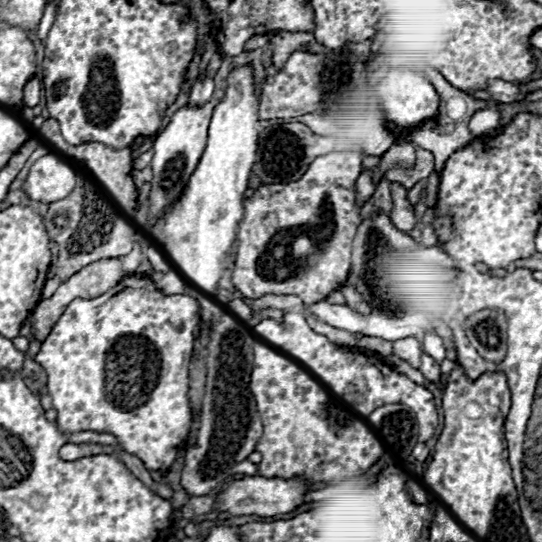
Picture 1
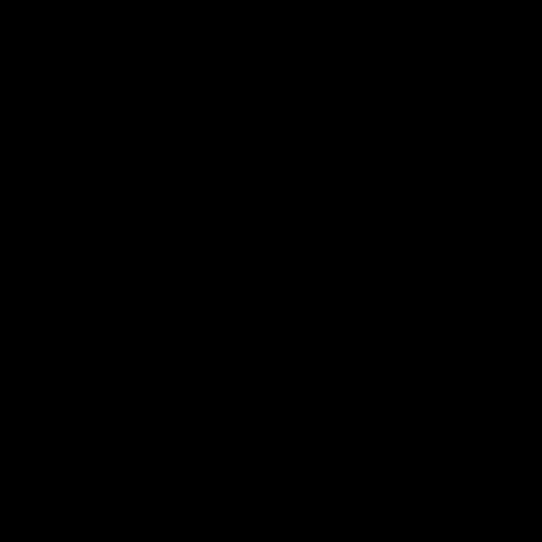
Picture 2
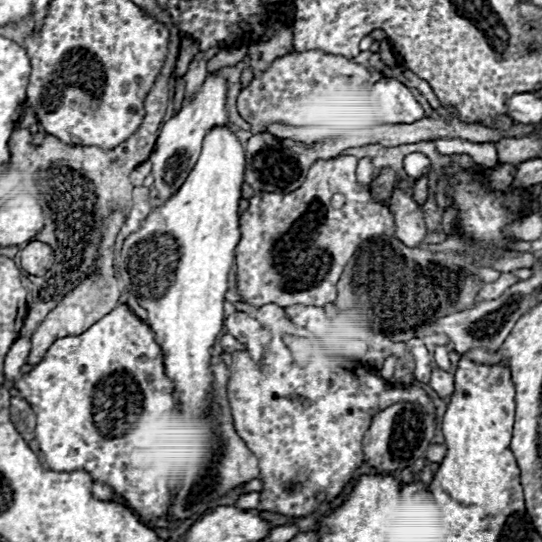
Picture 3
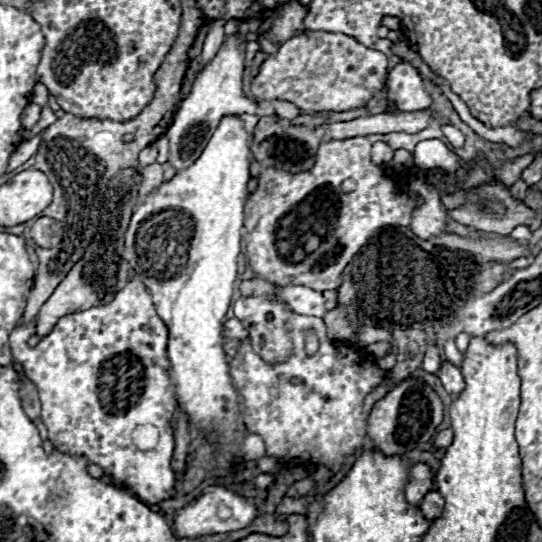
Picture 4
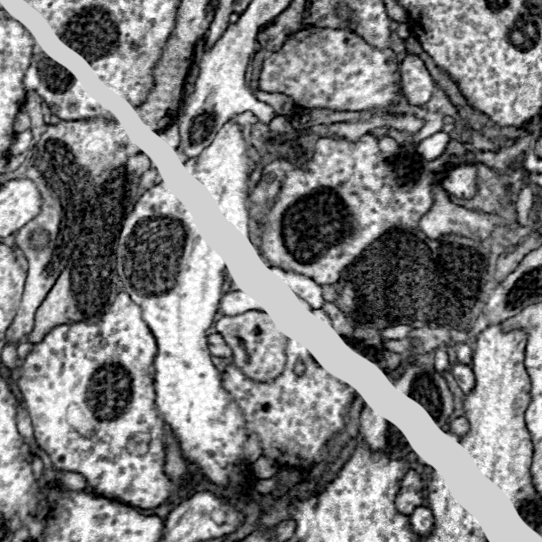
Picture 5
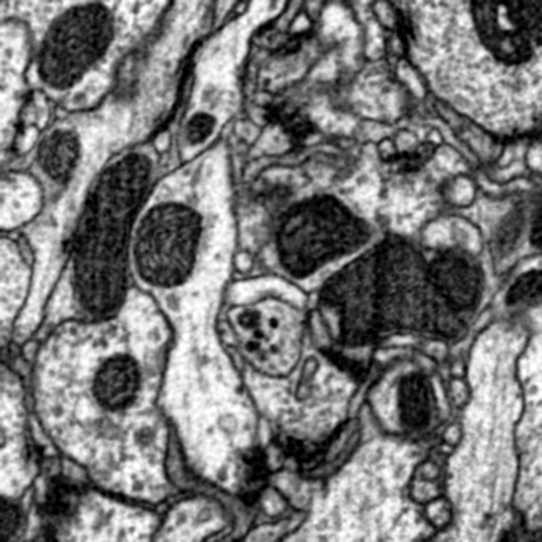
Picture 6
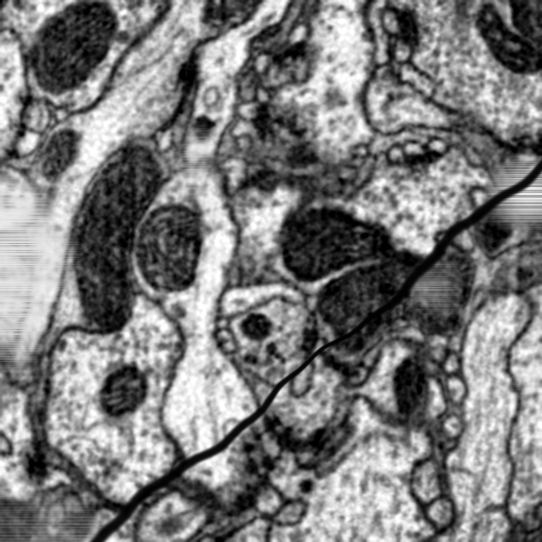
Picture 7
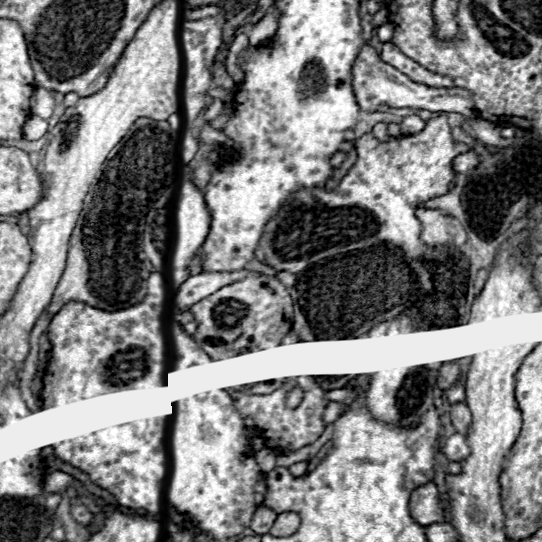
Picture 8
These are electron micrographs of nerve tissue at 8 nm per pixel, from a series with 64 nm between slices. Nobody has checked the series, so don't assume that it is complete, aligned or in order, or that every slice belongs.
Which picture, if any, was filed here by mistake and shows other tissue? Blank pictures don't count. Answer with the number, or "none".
none

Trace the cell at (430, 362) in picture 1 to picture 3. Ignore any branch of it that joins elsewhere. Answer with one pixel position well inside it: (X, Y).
(441, 382)

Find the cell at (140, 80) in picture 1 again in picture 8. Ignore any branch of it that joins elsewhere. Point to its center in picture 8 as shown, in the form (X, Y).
(76, 23)

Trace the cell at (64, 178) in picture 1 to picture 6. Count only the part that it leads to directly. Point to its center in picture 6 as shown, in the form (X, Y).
(13, 200)

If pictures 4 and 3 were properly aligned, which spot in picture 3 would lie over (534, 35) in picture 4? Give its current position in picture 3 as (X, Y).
(518, 45)

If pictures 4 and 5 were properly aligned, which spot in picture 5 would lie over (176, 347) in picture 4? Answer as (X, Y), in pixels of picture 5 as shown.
(164, 358)

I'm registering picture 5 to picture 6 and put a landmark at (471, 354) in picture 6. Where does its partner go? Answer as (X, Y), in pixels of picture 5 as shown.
(478, 347)

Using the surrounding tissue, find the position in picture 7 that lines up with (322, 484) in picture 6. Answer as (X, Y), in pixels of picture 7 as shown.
(317, 479)

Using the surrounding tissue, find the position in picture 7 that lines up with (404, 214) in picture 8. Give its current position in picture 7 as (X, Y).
(426, 239)

